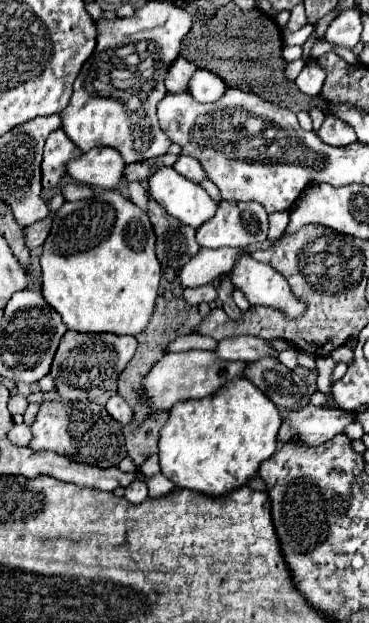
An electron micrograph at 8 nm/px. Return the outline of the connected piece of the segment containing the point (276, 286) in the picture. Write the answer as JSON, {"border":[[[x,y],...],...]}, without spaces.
{"border":[[[250,254],[238,256],[228,278],[234,290],[240,290],[252,306],[280,308],[290,318],[306,312],[306,306],[294,298],[286,278],[272,266],[256,262]]]}

